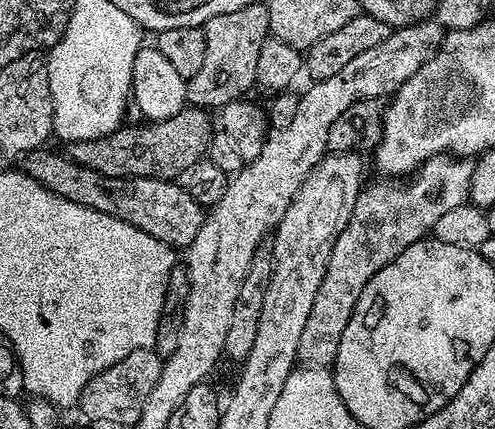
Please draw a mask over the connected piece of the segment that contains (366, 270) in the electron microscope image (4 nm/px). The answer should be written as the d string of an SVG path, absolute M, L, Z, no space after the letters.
M440 163L423 166L403 183L396 179L376 179L380 181L361 188L350 223L346 223L334 243L334 251L330 251L322 287L318 287L318 295L314 295L314 307L310 307L309 318L298 340L297 358L305 366L328 367L335 362L338 343L342 343L342 331L346 331L346 323L350 323L350 315L354 315L362 287L366 287L386 263L402 255L406 247L425 240L446 211L468 201L466 169L460 166L463 164L436 164Z

